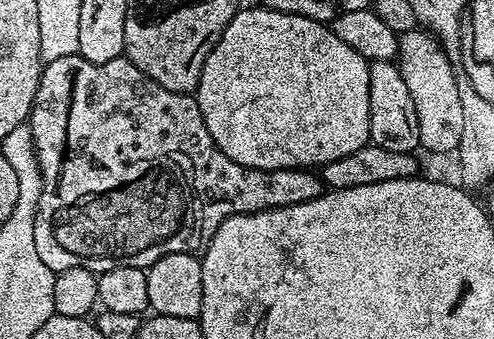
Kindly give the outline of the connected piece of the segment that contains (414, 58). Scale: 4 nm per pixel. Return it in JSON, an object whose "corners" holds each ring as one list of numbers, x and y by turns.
{"corners":[[425,31,401,33,398,37,396,63,400,74,412,94,412,103,416,105,416,122,420,126,420,145,430,152,453,153,460,146,460,134,464,127,464,109,460,107,460,90,456,90,454,77,455,65,446,57,447,49,440,43,439,37]]}

